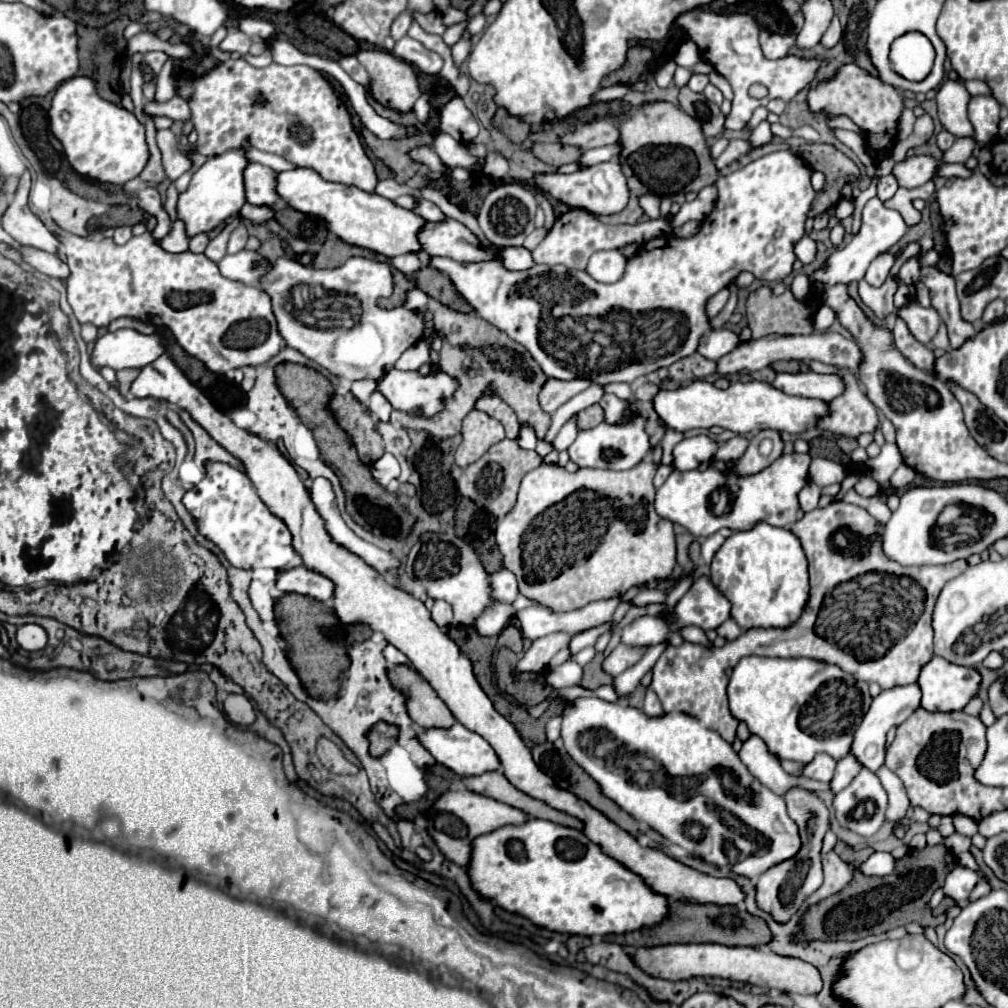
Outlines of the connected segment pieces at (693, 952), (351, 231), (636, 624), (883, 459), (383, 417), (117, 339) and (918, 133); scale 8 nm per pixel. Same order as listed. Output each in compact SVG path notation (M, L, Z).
M711 943L637 947L631 953L631 959L647 975L667 979L667 981L681 981L681 979L693 979L693 977L721 977L721 979L743 981L759 987L777 989L783 993L817 995L821 991L821 977L813 965L801 959L779 957L771 951L761 951L755 947L727 947L727 945L711 945Z
M295 167L277 173L275 191L281 197L281 201L287 203L291 209L323 219L327 223L329 233L349 245L365 247L385 257L421 251L417 233L425 225L425 219L415 215L413 211L397 207L393 201L385 197L379 197L375 193L365 193L351 185L327 181L311 167Z
M645 615L623 627L621 641L629 647L653 647L659 643L679 646L683 643L683 637L673 633L667 623L661 623L661 619Z
M885 443L885 445L881 447L879 457L867 461L869 475L871 475L873 479L877 479L883 487L889 485L889 479L891 479L891 475L895 473L895 469L897 469L899 465L903 465L903 457L901 457L899 447L897 447L895 443Z
M373 393L369 397L369 411L379 419L379 421L389 421L389 415L391 415L391 403L381 395L381 393Z
M119 329L119 331L105 331L97 337L95 347L91 351L91 365L111 367L115 371L129 369L129 367L143 367L153 363L165 347L161 345L161 337L157 333L143 335L135 329Z
M925 113L925 115L917 117L915 129L913 129L913 133L909 135L909 139L905 141L905 145L907 145L907 149L909 149L909 147L919 147L919 145L927 143L931 135L933 135L933 119Z

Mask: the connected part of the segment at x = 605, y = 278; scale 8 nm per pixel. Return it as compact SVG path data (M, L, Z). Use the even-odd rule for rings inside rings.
M599 251L593 253L589 263L587 263L587 273L601 283L613 283L621 279L625 271L627 259L621 255L621 251Z

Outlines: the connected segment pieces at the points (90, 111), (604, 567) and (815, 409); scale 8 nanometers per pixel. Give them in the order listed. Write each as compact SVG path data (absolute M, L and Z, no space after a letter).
M71 77L55 89L49 109L49 127L61 141L69 165L83 177L123 185L137 177L149 161L145 125L131 111L101 99L89 77Z
M643 459L639 465L635 465L629 471L609 471L609 469L579 469L577 473L569 473L559 465L547 465L541 463L537 469L533 469L531 473L525 475L521 489L519 489L519 499L517 505L513 507L513 511L505 517L501 517L497 521L497 529L495 529L495 541L497 547L503 555L503 567L509 569L511 573L515 573L517 583L519 583L519 593L525 595L527 599L539 603L541 607L555 611L555 613L567 613L567 611L575 611L581 609L593 601L601 601L601 599L611 599L611 597L619 597L623 593L627 593L631 587L647 587L647 589L655 589L661 581L669 579L673 573L673 567L677 563L675 555L675 533L673 533L673 523L667 519L661 519L655 513L653 507L653 499L655 499L655 487L653 487L653 475L657 471L657 463L653 463L651 459Z
M693 381L679 389L659 389L653 397L653 409L659 415L665 429L689 431L689 429L711 429L721 427L733 433L757 433L761 429L775 429L787 433L801 433L815 427L815 421L827 415L827 403L819 399L805 399L785 395L763 381L731 383L727 389L717 389L707 381Z

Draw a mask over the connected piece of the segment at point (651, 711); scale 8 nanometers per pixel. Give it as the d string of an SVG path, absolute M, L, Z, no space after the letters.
M647 689L647 695L645 695L645 707L643 707L643 713L645 715L649 715L649 717L659 717L659 715L663 715L663 709L661 709L661 703L659 703L659 699L657 699L657 695L651 691L651 689Z

